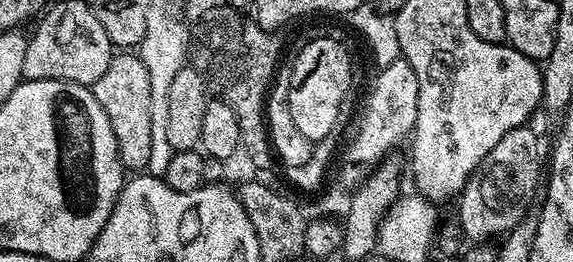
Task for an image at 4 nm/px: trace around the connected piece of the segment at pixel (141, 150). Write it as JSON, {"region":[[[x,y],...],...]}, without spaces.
{"region":[[[133,51],[114,52],[107,71],[95,79],[91,88],[103,115],[107,115],[107,123],[111,123],[111,131],[115,131],[122,170],[145,171],[151,154],[151,84],[143,59]]]}

